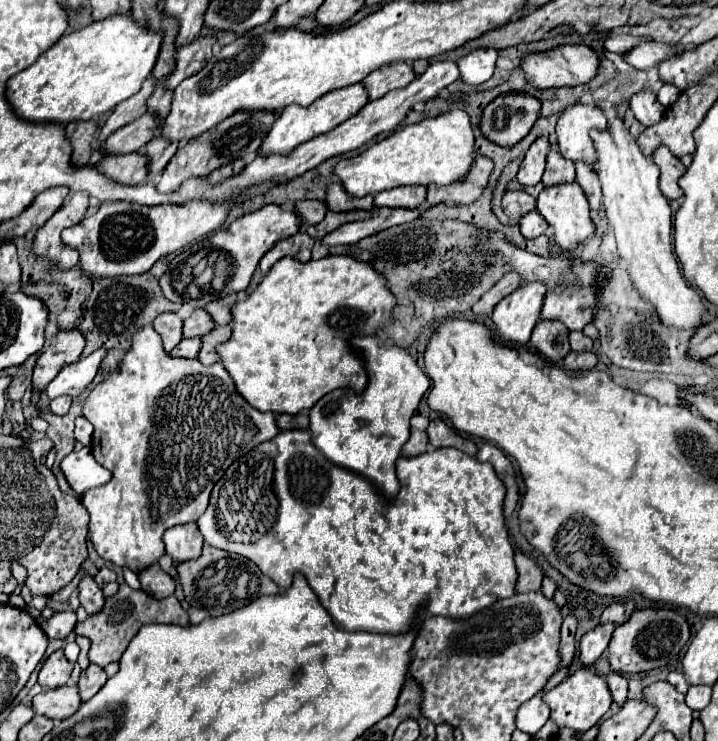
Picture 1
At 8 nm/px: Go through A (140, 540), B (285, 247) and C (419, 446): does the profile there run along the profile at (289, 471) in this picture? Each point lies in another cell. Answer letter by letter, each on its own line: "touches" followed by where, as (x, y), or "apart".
A: touches (228, 467)
B: apart
C: touches (415, 456)

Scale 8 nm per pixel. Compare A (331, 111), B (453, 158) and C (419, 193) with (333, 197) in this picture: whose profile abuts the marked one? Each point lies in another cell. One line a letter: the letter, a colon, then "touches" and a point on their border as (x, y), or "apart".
A: apart
B: touches (349, 192)
C: touches (373, 202)

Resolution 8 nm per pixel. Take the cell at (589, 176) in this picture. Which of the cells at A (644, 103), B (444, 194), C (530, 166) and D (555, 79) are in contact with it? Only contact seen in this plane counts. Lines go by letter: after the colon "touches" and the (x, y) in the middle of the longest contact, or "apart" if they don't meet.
A: apart
B: apart
C: apart
D: apart

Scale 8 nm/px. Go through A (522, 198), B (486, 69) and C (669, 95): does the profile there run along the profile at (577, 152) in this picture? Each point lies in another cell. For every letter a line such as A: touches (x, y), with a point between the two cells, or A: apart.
A: apart
B: apart
C: apart

